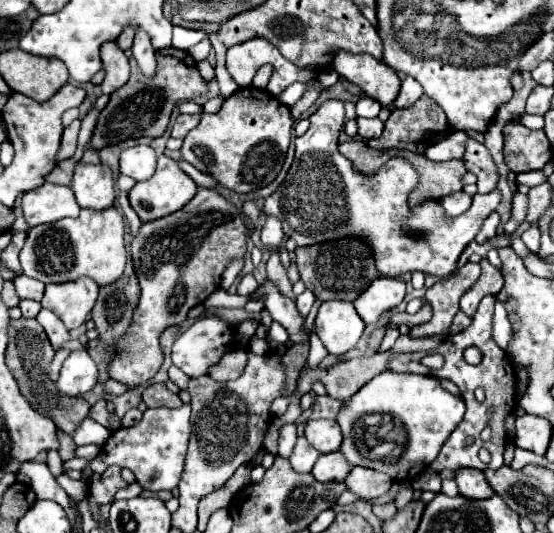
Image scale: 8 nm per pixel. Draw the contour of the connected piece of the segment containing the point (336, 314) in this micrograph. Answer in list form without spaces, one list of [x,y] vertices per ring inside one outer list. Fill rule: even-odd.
[[[331,300],[319,306],[319,314],[315,318],[315,332],[329,354],[341,356],[355,348],[363,330],[365,322],[359,318],[351,302]]]

